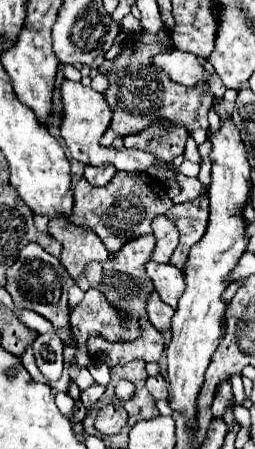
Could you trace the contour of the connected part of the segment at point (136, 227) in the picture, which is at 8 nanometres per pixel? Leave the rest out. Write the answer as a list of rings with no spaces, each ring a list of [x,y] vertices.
[[[115,172],[111,182],[101,188],[91,186],[85,178],[81,178],[73,188],[75,206],[73,206],[69,222],[93,230],[103,240],[107,250],[111,250],[111,252],[117,252],[125,242],[129,242],[137,236],[151,234],[151,220],[157,214],[165,214],[173,206],[171,198],[167,194],[155,194],[149,184],[139,182],[139,176],[131,178],[131,180],[135,180],[135,184],[133,182],[125,184],[127,176],[129,174],[125,174],[125,172]]]

